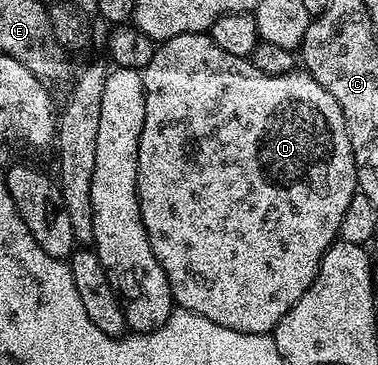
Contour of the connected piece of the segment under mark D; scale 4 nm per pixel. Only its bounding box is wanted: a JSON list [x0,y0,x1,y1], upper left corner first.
[137,32,359,334]

